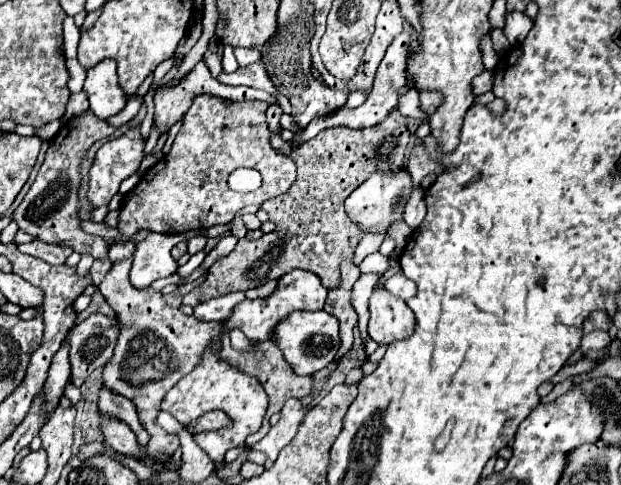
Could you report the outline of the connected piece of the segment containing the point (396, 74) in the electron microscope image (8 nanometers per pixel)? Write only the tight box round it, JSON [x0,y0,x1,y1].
[296,25,412,143]

